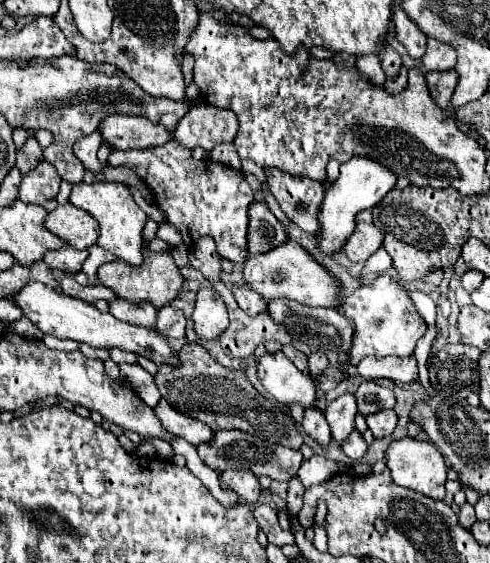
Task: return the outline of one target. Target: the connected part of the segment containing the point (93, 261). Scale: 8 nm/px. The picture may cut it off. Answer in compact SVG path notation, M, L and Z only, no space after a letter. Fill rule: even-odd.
M93 245L88 248L88 250L89 255L83 264L82 272L84 272L90 280L96 282L99 267L106 262L117 260L117 257L98 245Z

